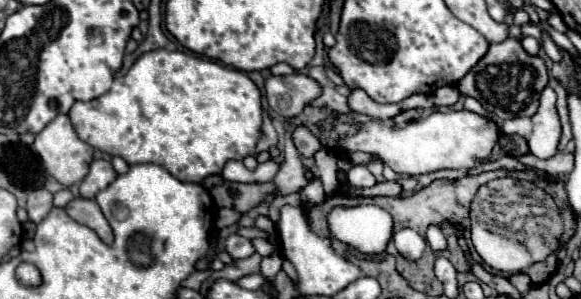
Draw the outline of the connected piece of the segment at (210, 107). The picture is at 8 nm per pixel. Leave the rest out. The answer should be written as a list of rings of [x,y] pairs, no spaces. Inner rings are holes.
[[[159,48],[159,50],[147,52],[139,60],[135,60],[131,70],[125,76],[117,76],[115,82],[113,82],[113,88],[107,94],[103,94],[101,98],[95,98],[91,102],[75,102],[73,108],[69,110],[69,118],[71,118],[79,138],[85,140],[87,144],[91,144],[97,150],[103,150],[111,156],[121,156],[127,164],[139,164],[139,162],[159,164],[167,172],[171,172],[175,178],[179,178],[181,182],[201,182],[209,174],[221,174],[225,162],[229,162],[229,160],[239,160],[241,162],[245,156],[255,152],[255,144],[257,144],[259,132],[261,132],[261,92],[255,86],[255,82],[241,70],[217,64],[217,62],[213,62],[209,58],[203,58],[203,56],[193,56],[193,54],[185,54],[185,52],[179,52],[179,50]]]

